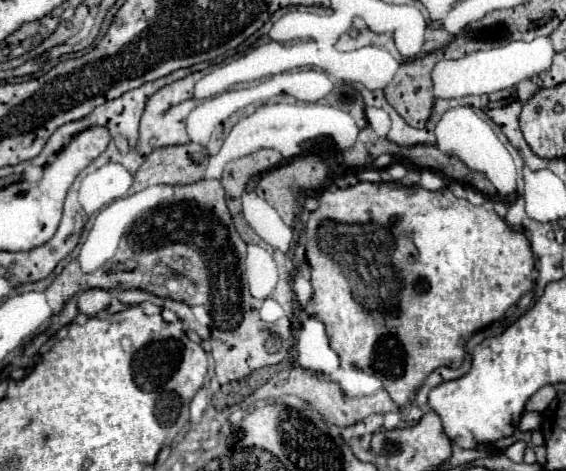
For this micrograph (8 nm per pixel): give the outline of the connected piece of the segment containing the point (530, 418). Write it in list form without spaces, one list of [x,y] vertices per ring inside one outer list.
[[[524,411],[524,415],[520,418],[518,428],[522,432],[534,431],[540,429],[542,423],[542,415],[534,413],[534,411]]]

